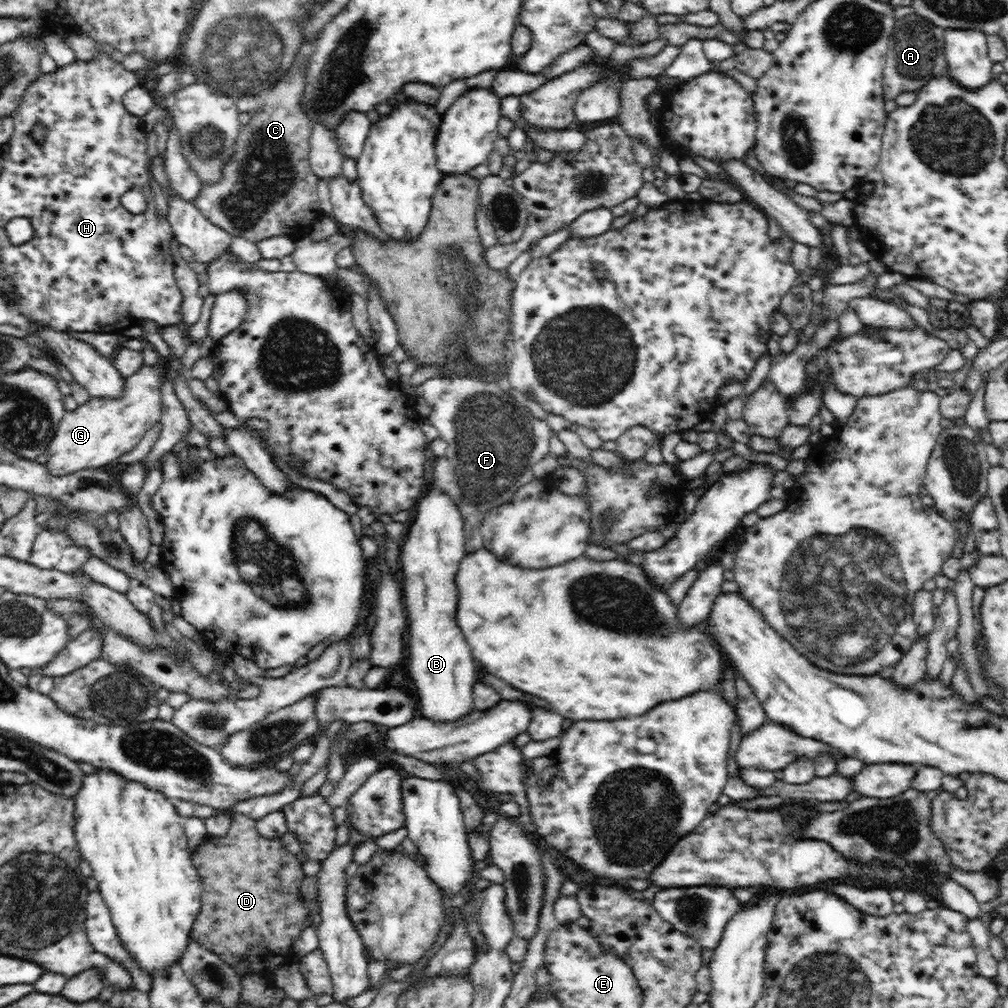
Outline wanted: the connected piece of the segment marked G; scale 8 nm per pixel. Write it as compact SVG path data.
M162 360L158 362L159 367L150 367L145 363L134 372L132 376L124 377L124 396L122 398L88 398L86 404L82 404L70 412L66 412L64 418L60 420L58 430L48 446L49 457L45 462L47 471L52 476L66 476L78 470L103 470L105 466L110 466L117 462L120 456L134 450L139 442L144 438L144 434L159 422L162 410L161 386L165 380L166 363Z

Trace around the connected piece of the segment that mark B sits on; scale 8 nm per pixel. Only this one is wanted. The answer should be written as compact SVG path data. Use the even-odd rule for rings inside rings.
M433 483L428 488L429 491L426 494L423 494L422 498L418 500L417 504L414 507L416 511L415 520L412 522L407 535L403 537L400 542L400 554L399 554L399 567L402 568L402 594L403 594L403 605L405 606L406 616L407 616L407 659L405 660L405 665L410 671L412 681L414 686L418 689L416 694L419 704L421 705L421 716L427 720L432 720L433 722L456 722L460 720L462 716L466 717L466 714L475 711L473 704L473 690L474 686L479 682L478 676L478 664L473 658L471 647L456 621L456 610L458 606L458 587L456 587L456 574L458 574L458 568L460 568L460 560L466 555L464 549L464 543L466 542L465 530L464 530L464 519L462 518L461 512L456 508L454 501L447 495L444 494L441 490L438 490Z

